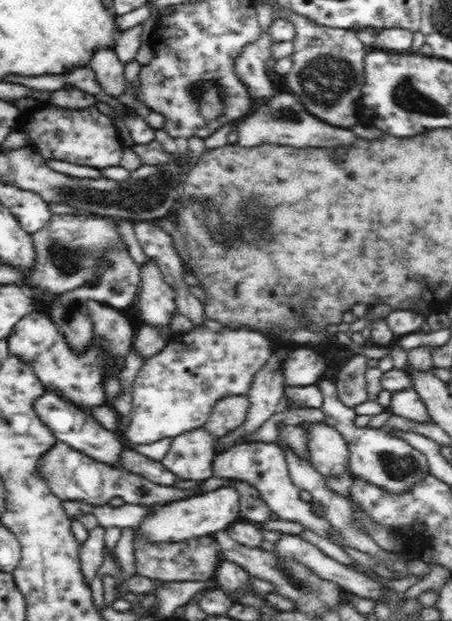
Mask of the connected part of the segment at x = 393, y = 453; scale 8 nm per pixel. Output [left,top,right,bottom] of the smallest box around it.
[317,379,429,493]

